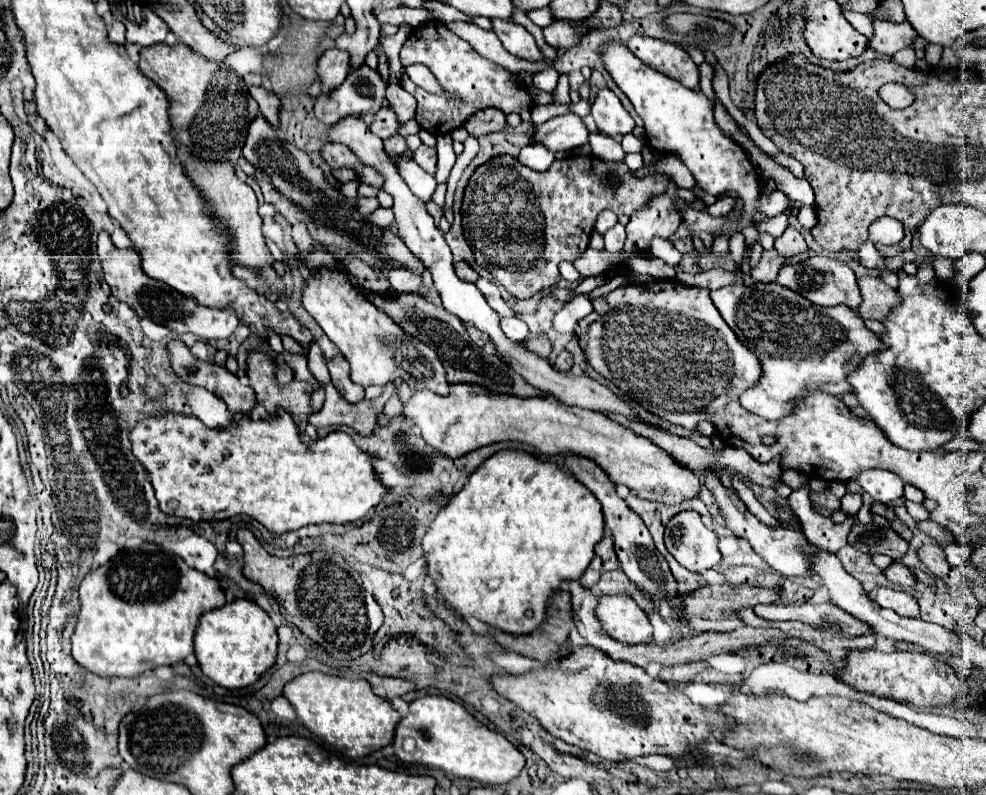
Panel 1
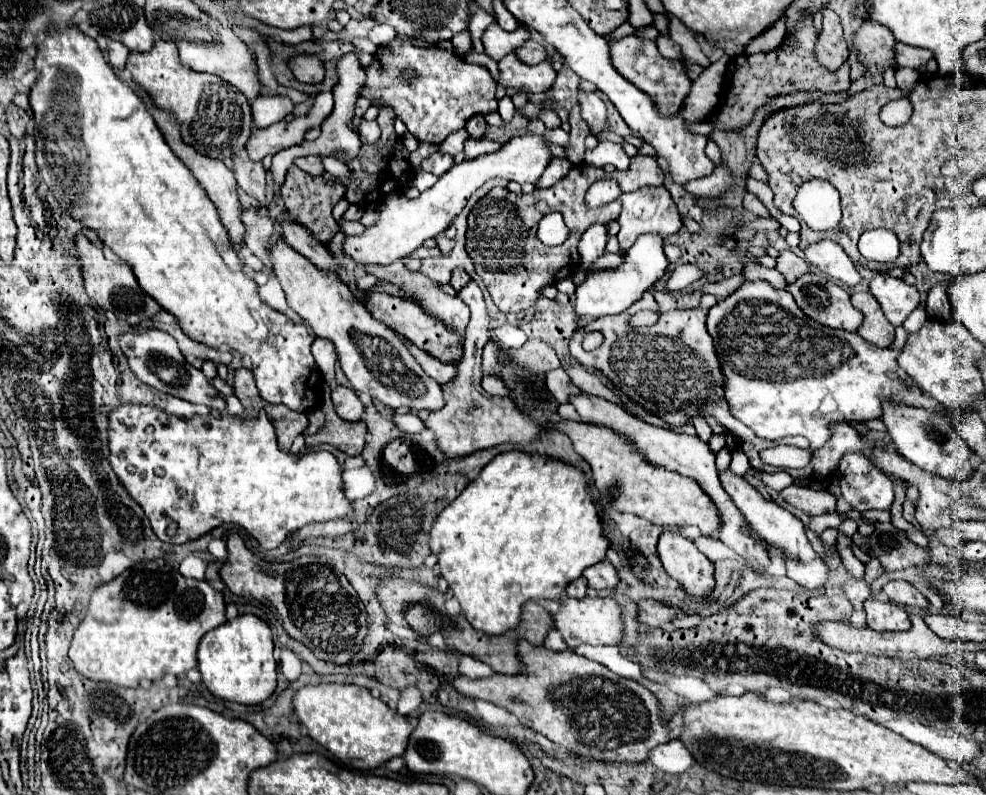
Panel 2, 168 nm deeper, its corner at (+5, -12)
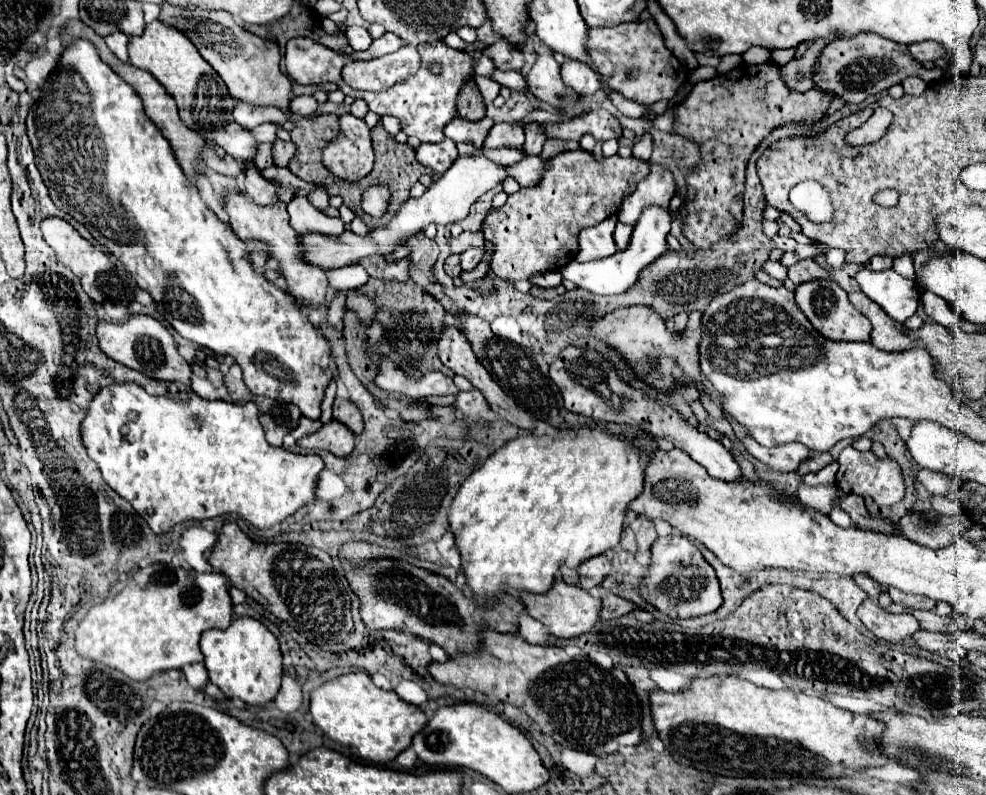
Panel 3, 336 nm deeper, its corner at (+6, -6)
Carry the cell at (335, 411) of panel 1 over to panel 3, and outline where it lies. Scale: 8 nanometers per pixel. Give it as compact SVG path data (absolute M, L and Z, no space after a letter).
M330 420L318 432L314 432L306 438L300 438L298 446L330 450L336 456L348 456L356 446L354 438L356 438L354 432L350 432L350 428L346 428L346 424L342 424L338 420Z

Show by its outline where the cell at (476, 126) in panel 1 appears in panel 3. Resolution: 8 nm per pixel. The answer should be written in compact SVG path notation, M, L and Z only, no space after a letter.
M466 84L466 88L462 88L458 98L458 116L470 122L478 122L484 118L484 112L486 112L486 106L482 102L482 96L476 84Z

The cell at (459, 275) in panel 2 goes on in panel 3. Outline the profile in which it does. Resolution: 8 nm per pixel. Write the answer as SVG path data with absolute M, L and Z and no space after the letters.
M456 254L448 256L448 258L446 258L446 264L444 264L444 270L446 270L446 274L448 274L448 276L458 278L458 276L460 276L460 272L462 272L462 268L460 268L460 258L458 258Z

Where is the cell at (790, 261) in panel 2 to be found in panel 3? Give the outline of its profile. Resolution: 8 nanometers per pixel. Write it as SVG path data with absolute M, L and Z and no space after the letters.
M804 258L788 268L788 278L794 284L802 284L802 282L816 280L816 278L828 278L828 272L820 264L816 264L816 260Z

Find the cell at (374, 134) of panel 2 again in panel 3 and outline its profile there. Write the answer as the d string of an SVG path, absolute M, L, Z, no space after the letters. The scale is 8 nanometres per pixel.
M344 114L340 126L342 134L324 148L322 162L332 174L354 182L366 176L374 162L370 126L352 114Z

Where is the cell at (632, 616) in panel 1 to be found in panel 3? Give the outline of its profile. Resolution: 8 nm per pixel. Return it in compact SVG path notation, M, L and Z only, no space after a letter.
M556 578L554 586L546 594L530 594L530 592L520 592L520 598L532 618L542 622L550 634L556 638L574 638L590 632L598 622L600 622L600 612L602 612L602 600L594 598L580 586L570 586L562 578Z

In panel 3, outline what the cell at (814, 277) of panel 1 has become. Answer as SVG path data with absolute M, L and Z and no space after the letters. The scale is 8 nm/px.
M810 280L796 286L796 302L822 336L830 340L850 340L850 342L870 340L870 328L872 328L870 320L850 304L848 294L834 280Z

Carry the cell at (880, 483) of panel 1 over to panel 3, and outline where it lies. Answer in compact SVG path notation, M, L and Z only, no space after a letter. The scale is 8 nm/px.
M852 446L844 448L838 456L840 470L836 474L836 486L842 488L846 494L858 494L858 496L870 496L880 506L892 506L902 500L904 496L904 480L900 474L900 466L886 458L878 460L872 452L858 452Z

